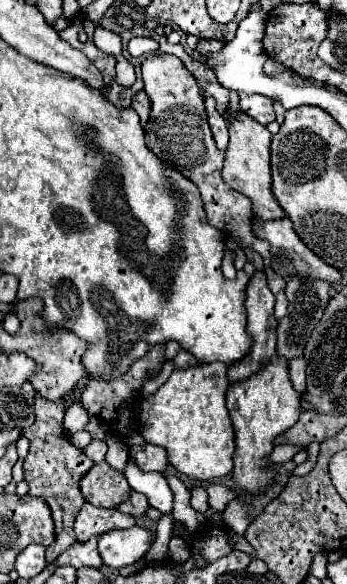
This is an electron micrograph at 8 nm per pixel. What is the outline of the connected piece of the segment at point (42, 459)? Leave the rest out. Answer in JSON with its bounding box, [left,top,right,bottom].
[22,395,94,565]

